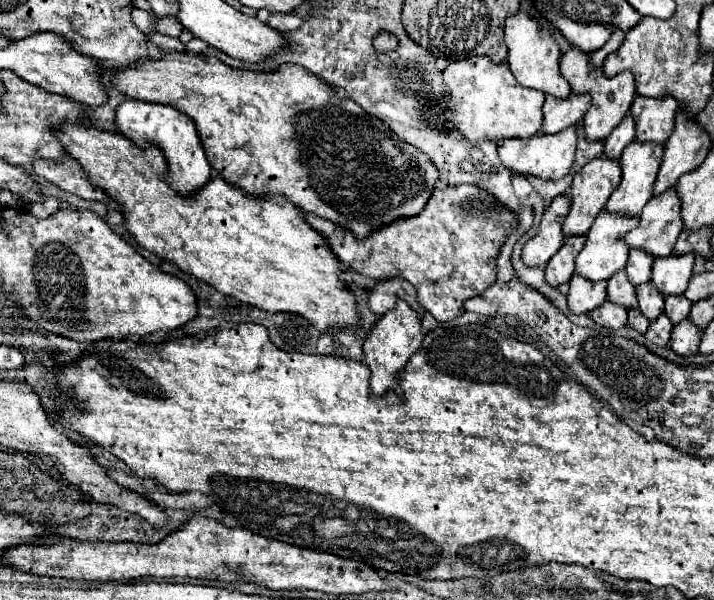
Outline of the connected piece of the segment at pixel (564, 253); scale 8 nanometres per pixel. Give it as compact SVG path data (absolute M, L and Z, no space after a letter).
M571 236L557 250L557 254L551 256L551 260L545 266L545 282L549 286L557 288L559 284L565 284L571 280L575 272L575 256L583 246L585 246L585 236Z

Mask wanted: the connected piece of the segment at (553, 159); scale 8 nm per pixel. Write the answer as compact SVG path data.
M567 128L557 134L537 134L529 140L501 140L497 150L503 166L517 174L537 176L543 180L559 180L569 174L569 168L575 158L575 142L577 142L575 128Z

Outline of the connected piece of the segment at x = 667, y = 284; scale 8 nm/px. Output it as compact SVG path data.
M693 254L675 256L669 258L655 258L651 282L661 292L661 296L681 296L693 276Z

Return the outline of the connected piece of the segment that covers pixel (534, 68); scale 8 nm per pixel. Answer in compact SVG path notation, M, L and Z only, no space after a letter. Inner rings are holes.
M517 12L505 22L505 46L509 48L507 64L515 76L515 80L525 86L539 90L543 94L551 94L555 98L569 98L571 86L569 82L559 74L559 46L551 38L549 28L541 28L533 18L529 18L525 12Z

